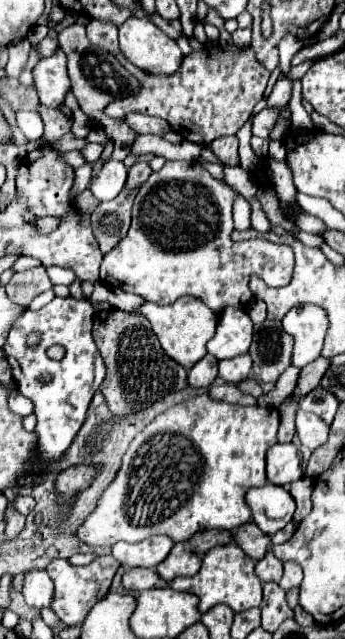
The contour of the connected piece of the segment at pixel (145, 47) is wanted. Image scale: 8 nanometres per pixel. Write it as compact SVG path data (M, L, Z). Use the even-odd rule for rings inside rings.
M129 18L119 28L119 46L125 58L149 74L173 74L183 54L175 40L165 36L147 18Z

